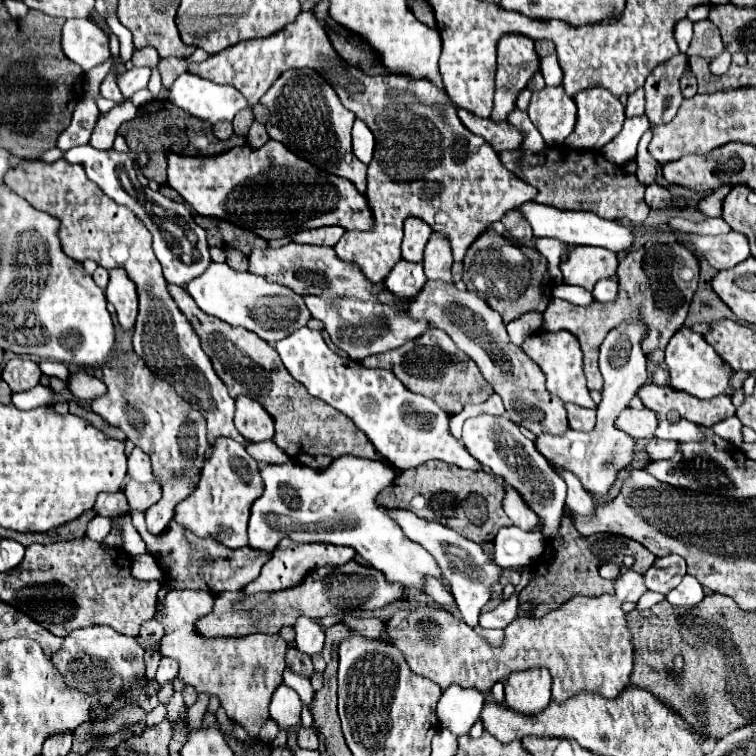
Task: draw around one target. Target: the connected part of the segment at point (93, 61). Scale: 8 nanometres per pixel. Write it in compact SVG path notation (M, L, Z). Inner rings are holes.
M68 19L62 29L62 51L84 71L110 57L108 37L92 19Z

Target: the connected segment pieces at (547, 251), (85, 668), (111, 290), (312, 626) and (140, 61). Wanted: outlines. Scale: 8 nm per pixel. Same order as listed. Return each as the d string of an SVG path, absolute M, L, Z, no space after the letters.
M536 239L534 247L536 247L538 253L542 253L548 259L548 271L552 273L556 283L562 283L563 275L558 269L558 263L560 263L560 255L566 253L570 247L560 243L560 241L556 241L556 239Z
M106 625L72 631L64 639L62 649L52 657L52 661L60 669L60 673L64 673L68 685L84 693L118 691L136 673L144 673L144 649L140 649L136 637L124 637Z
M124 269L110 271L110 283L106 287L106 299L114 305L118 323L122 329L134 329L138 301L136 301L136 287L126 277Z
M298 617L296 625L294 625L294 631L296 631L296 647L302 653L316 655L316 653L322 651L322 647L324 647L324 631L314 619Z
M152 47L136 49L134 57L132 57L132 65L136 65L136 67L156 67L159 61L160 57L158 57L158 53Z

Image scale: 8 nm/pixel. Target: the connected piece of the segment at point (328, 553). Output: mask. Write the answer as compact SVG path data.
M292 539L280 541L278 549L272 551L272 559L262 567L260 575L246 585L244 593L246 595L258 595L258 593L274 593L280 589L288 589L288 587L296 587L300 585L300 581L304 581L306 573L322 567L322 565L344 565L348 561L352 561L356 555L356 551L352 547L342 547L342 545L332 545L332 543L298 543Z

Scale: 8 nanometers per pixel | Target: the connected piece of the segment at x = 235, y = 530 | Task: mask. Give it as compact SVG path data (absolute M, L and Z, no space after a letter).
M220 437L208 457L196 491L174 507L174 521L198 537L212 537L228 549L248 547L248 517L252 503L264 493L258 463L234 439Z

